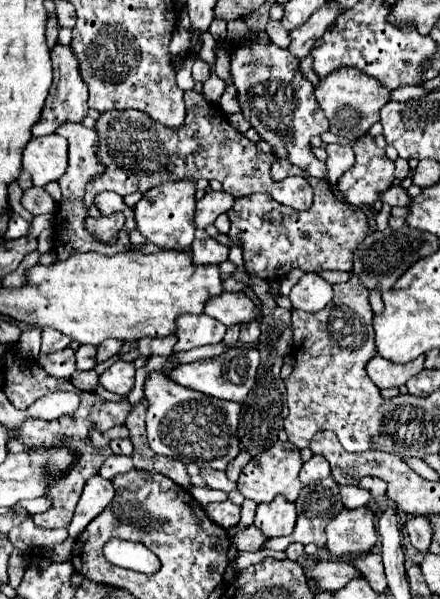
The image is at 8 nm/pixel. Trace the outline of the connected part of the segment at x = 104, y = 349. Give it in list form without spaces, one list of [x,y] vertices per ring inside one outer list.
[[[106,339],[104,343],[100,343],[98,345],[98,363],[108,361],[110,357],[118,355],[122,351],[122,345],[124,345],[122,341],[114,341],[114,339]]]

